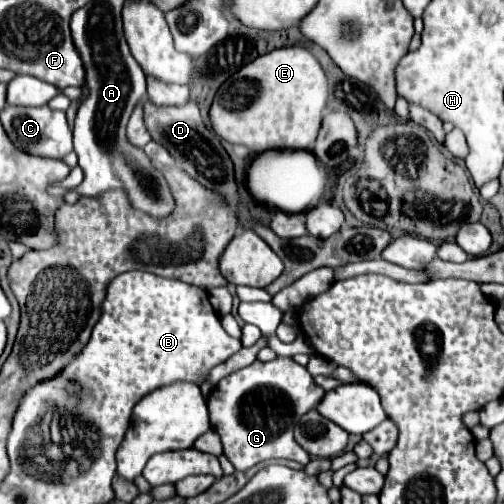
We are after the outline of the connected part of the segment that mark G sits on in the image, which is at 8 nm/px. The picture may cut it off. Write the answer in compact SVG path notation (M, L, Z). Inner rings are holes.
M289 357L269 363L253 361L249 367L221 379L209 395L211 427L219 433L225 457L237 471L247 471L259 461L291 459L309 463L309 453L293 439L293 429L301 415L319 405L325 391L313 381L309 371Z

